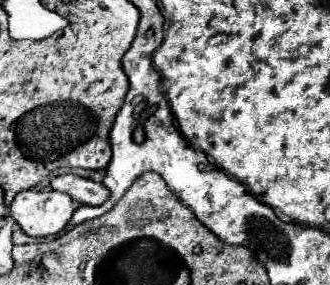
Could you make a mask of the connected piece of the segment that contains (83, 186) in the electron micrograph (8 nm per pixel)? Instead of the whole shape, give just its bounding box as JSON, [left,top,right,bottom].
[50,173,108,205]

